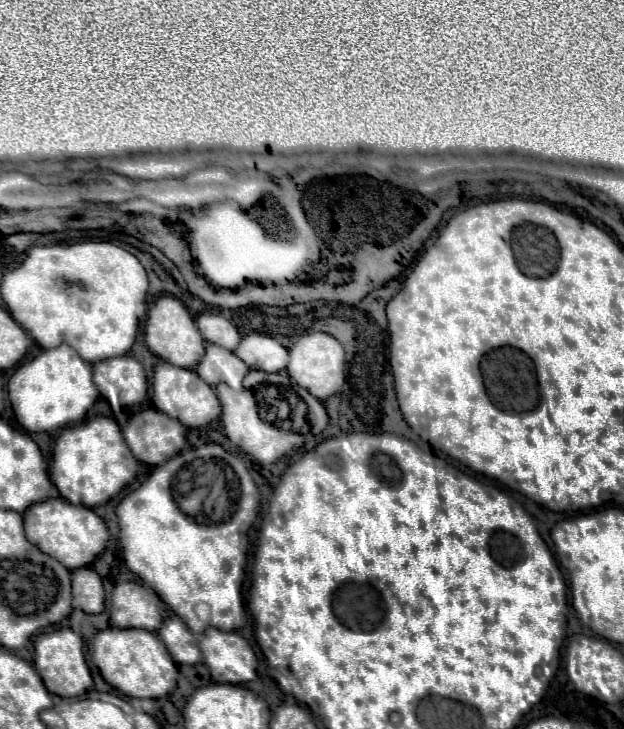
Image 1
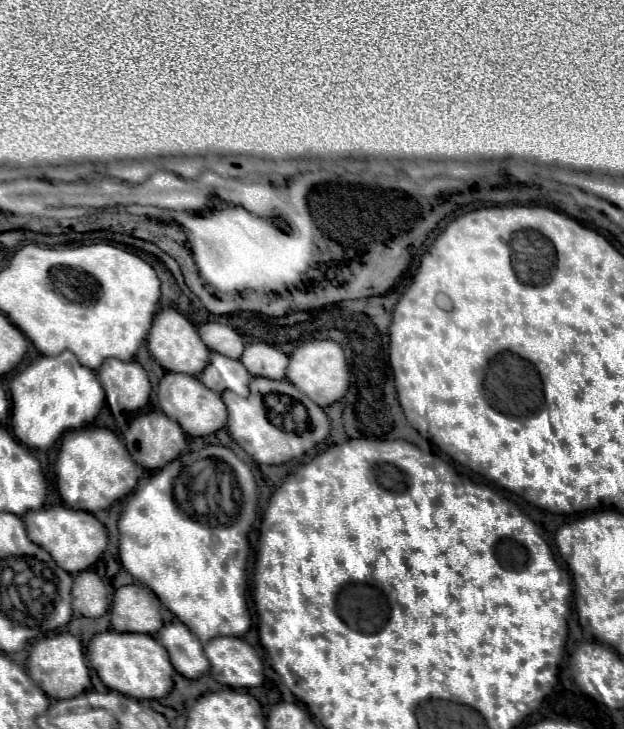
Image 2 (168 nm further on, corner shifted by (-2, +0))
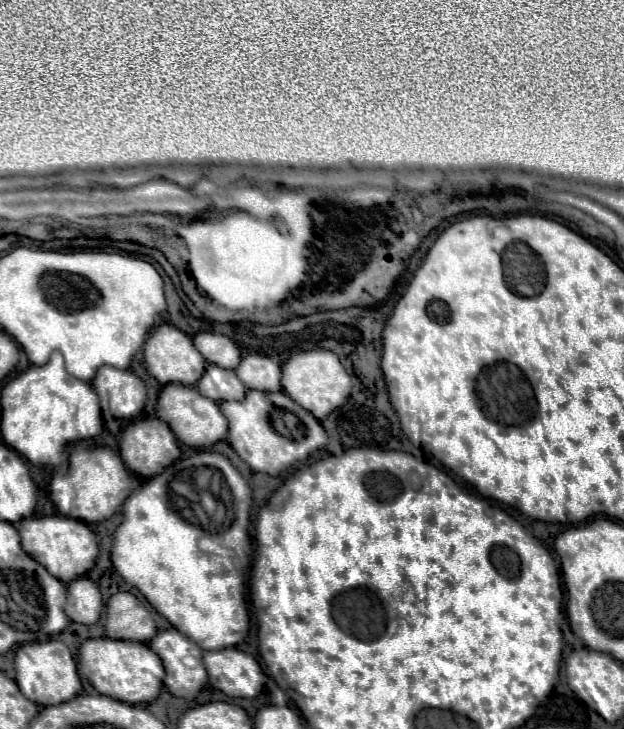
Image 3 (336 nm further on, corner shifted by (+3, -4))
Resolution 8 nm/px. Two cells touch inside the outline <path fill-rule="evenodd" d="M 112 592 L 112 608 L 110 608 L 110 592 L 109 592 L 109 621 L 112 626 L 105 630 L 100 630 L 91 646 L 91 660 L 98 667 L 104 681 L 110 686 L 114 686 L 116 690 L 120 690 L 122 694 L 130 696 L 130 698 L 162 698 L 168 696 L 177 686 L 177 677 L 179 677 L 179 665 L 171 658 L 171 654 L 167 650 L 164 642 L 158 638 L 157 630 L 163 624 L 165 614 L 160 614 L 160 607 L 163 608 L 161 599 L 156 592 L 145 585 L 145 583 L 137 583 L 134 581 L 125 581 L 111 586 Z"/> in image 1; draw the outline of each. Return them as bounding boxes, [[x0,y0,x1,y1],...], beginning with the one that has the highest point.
[[109,581,165,633],[91,627,179,698]]

